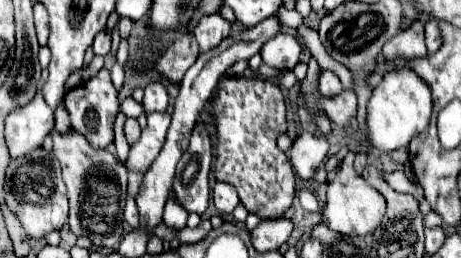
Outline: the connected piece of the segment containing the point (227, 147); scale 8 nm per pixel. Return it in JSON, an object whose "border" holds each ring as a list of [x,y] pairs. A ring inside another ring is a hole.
{"border":[[[235,76],[229,80],[221,82],[221,88],[215,98],[215,106],[211,110],[215,114],[215,126],[219,134],[219,144],[217,144],[217,160],[215,160],[215,178],[219,182],[233,184],[243,206],[249,212],[259,214],[261,218],[281,218],[285,210],[291,206],[295,198],[295,186],[297,186],[297,176],[293,172],[293,166],[285,152],[277,148],[277,136],[287,130],[287,120],[285,120],[285,98],[279,90],[277,84],[265,78],[257,76]]]}

